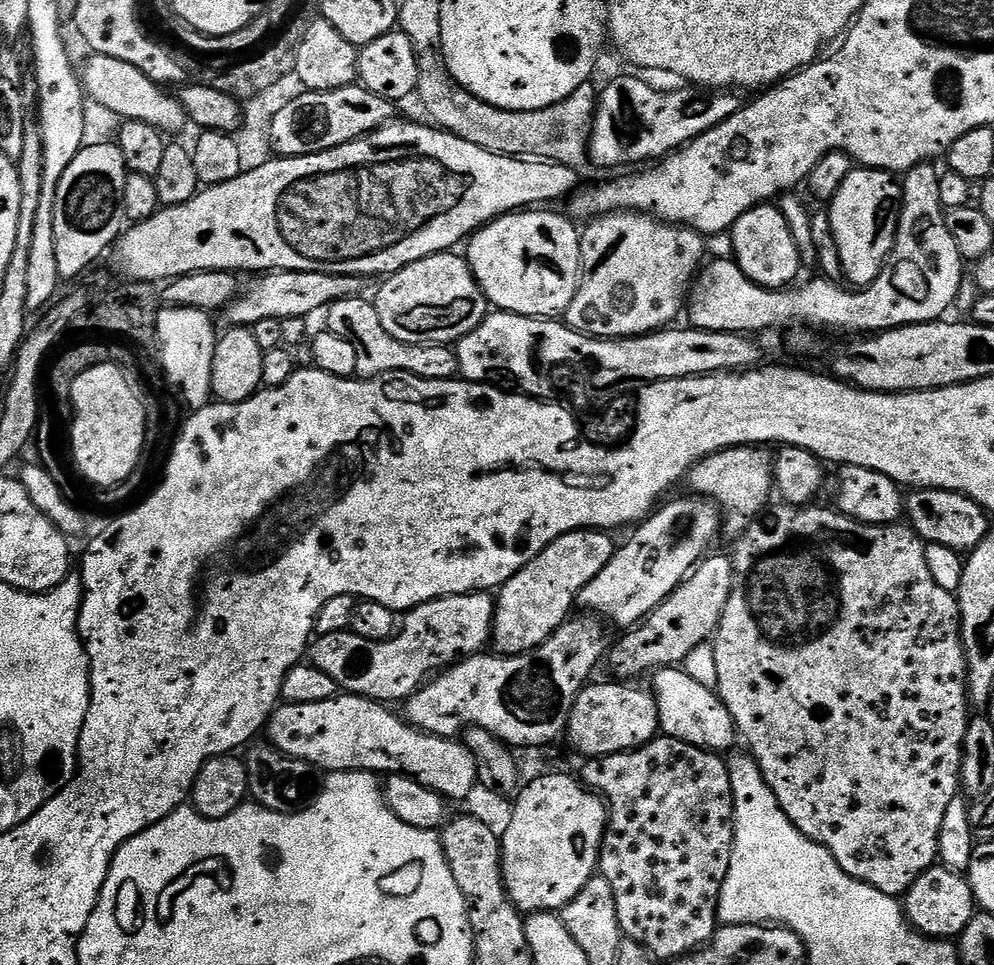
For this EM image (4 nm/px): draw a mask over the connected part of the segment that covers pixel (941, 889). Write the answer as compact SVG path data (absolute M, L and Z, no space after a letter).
M933 866L924 871L910 886L910 890L904 893L902 907L908 923L915 931L930 936L933 940L946 941L959 938L978 911L967 875L943 866Z

